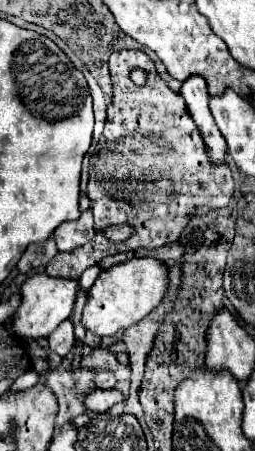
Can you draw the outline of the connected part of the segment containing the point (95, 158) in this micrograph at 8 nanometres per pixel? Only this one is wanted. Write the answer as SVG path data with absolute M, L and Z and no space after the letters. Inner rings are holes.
M127 49L113 51L109 57L109 71L111 71L111 83L113 83L113 101L107 107L107 123L101 133L101 139L89 153L91 167L89 167L87 195L91 199L91 209L95 213L95 237L89 243L85 243L83 247L77 247L69 253L57 253L47 263L45 273L49 277L77 279L87 267L97 265L107 255L115 255L115 253L129 251L129 249L135 251L139 247L157 249L161 245L175 243L175 241L179 241L185 225L191 221L197 207L205 205L215 211L225 209L233 197L233 191L235 191L235 183L233 183L229 167L227 165L215 167L209 163L199 129L197 129L195 121L189 117L185 101L165 85L165 81L155 71L153 61L143 51L127 51ZM133 67L141 67L147 71L149 79L143 87L137 87L129 79L129 73ZM123 223L133 227L131 245L129 245L129 241L123 241L123 243L109 241L103 233L107 227L123 225Z

